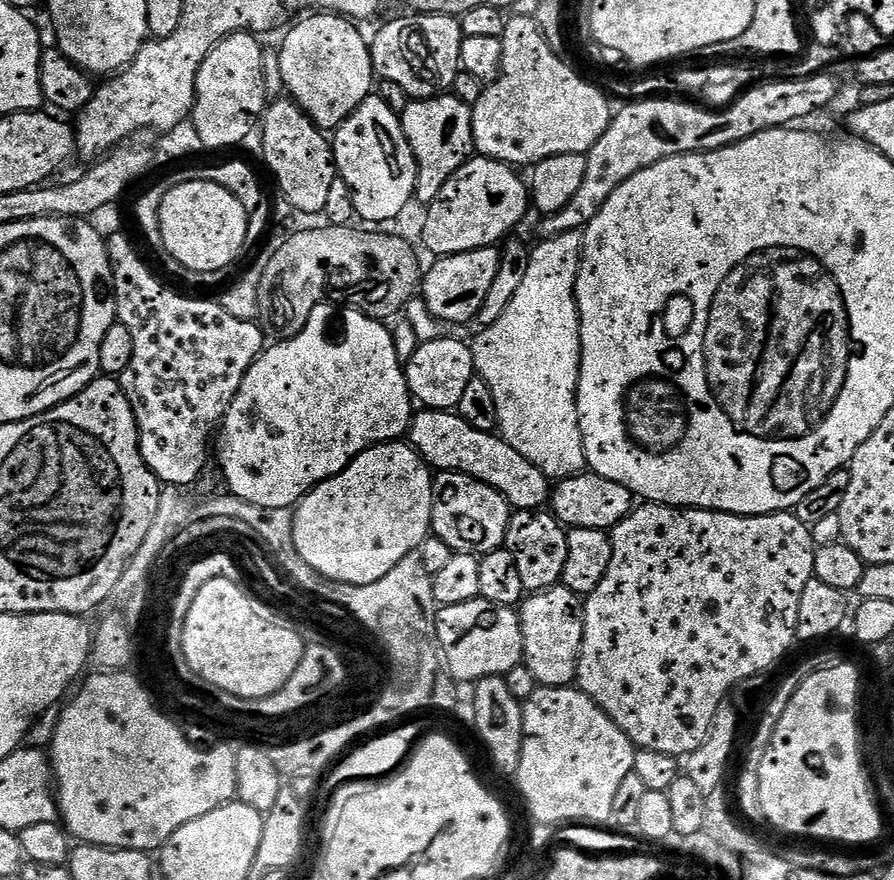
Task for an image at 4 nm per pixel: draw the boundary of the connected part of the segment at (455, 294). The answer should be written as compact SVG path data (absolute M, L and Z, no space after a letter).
M493 246L470 250L453 256L439 257L435 261L436 265L429 272L427 269L422 276L422 299L428 304L428 309L446 324L467 325L468 320L475 321L482 310L482 302L486 302L486 294L490 294L490 290L494 286L494 280L498 278L501 255L501 249Z

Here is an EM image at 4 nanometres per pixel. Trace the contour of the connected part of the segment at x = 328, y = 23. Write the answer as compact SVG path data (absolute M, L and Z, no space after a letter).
M308 14L301 24L296 24L289 30L284 45L279 45L282 78L287 95L295 100L322 130L335 130L345 124L373 91L372 50L366 36L364 40L363 34L356 28L359 27L343 16Z

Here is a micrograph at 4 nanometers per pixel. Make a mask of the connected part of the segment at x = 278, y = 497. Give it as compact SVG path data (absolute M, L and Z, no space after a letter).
M325 302L319 304L318 307L312 311L310 314L310 318L308 319L308 325L304 327L302 331L299 332L296 336L289 336L287 338L281 339L279 342L281 344L276 344L269 347L267 350L260 353L260 356L254 362L254 366L250 366L250 370L246 374L246 378L242 382L242 386L238 390L238 394L234 398L234 402L230 406L230 410L224 416L224 423L218 432L218 448L220 444L220 468L224 471L224 480L228 483L227 491L231 493L231 495L236 496L240 500L244 500L246 503L253 503L254 506L260 507L286 507L292 508L293 506L299 505L300 501L304 499L305 496L308 495L312 489L316 488L320 485L323 480L329 480L331 476L336 476L340 473L342 469L344 469L355 456L358 454L362 454L367 448L372 447L373 444L390 444L396 441L399 441L401 438L407 437L408 430L412 426L412 417L414 415L414 407L412 408L412 404L414 405L414 397L412 391L408 389L408 378L406 375L405 365L398 358L398 350L394 344L394 338L392 337L392 329L389 327L387 323L383 320L376 319L375 316L361 310L356 306L348 306L352 308L335 308L331 302Z

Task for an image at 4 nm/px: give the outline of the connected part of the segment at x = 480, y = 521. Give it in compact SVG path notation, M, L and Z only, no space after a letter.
M442 472L435 477L432 486L432 532L439 536L442 542L446 542L446 546L450 546L453 553L465 552L479 558L493 552L504 544L509 519L510 505L504 501L502 494L498 494L490 486L461 472Z

